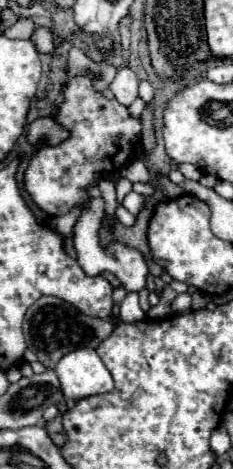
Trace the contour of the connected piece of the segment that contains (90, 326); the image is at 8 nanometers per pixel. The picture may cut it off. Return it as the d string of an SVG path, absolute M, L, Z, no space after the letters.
M40 297L36 303L32 303L32 307L24 317L24 323L30 323L30 341L34 341L34 353L46 369L54 369L56 363L68 351L74 351L80 347L96 349L114 331L114 325L110 323L110 319L88 317L80 313L76 307L72 307L68 301L62 301L58 297Z

